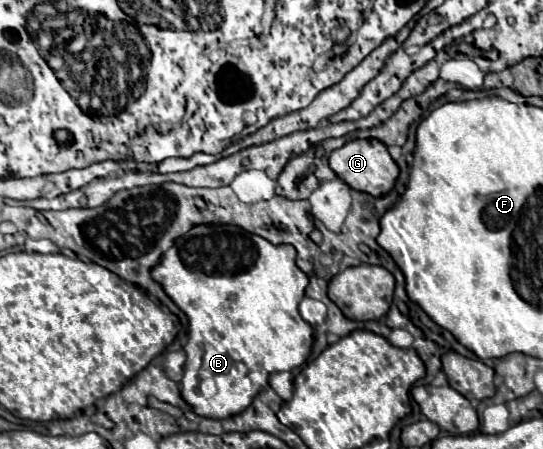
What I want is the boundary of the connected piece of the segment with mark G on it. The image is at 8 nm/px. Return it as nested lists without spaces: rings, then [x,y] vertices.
[[[355,139],[345,143],[341,149],[335,149],[329,155],[329,167],[337,173],[339,179],[343,179],[351,189],[369,193],[373,197],[381,197],[385,193],[391,191],[391,187],[395,185],[395,179],[399,175],[399,167],[397,163],[391,159],[391,155],[387,153],[387,147],[383,143],[379,143],[377,139]]]

